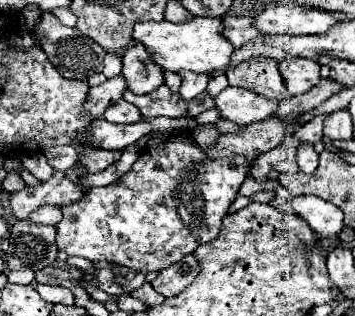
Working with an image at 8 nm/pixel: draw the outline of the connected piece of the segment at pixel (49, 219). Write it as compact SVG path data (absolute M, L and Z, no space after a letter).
M47 205L47 207L39 207L37 211L33 211L31 213L31 221L33 223L43 223L43 225L57 225L57 221L61 219L61 209L59 207L51 207L51 205Z

